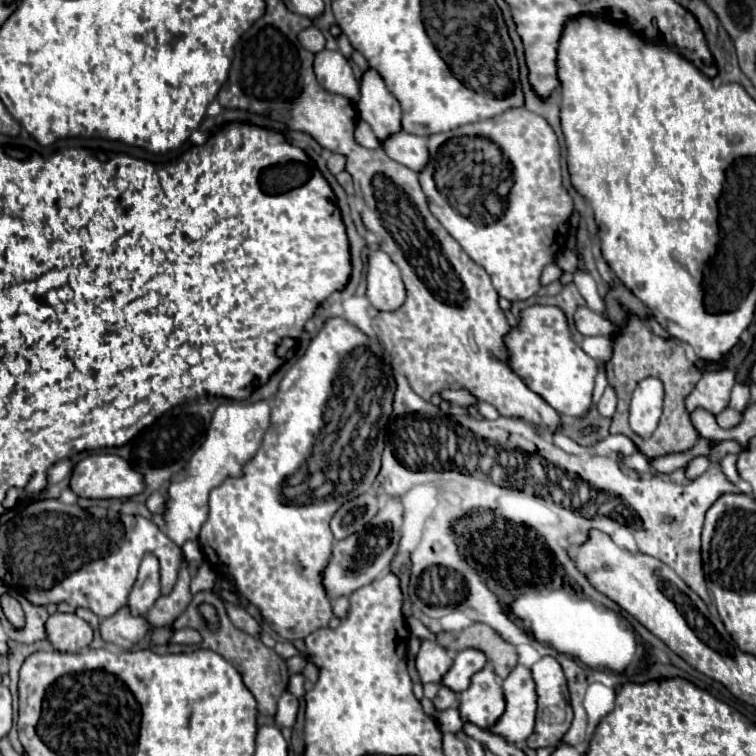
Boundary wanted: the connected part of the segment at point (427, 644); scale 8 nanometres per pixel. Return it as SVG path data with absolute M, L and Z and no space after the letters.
M420 640L420 650L416 654L416 670L422 682L440 682L440 678L448 672L452 660L446 650L432 640Z

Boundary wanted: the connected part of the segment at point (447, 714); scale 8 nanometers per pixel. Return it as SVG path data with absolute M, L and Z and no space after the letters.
M448 708L444 712L436 712L434 718L436 718L442 732L460 732L462 730L462 720L458 718L458 712L454 708Z

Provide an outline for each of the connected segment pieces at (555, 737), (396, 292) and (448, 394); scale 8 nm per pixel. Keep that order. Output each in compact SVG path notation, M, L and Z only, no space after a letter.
M552 656L540 658L530 668L530 672L532 672L532 678L536 684L538 710L536 710L536 728L534 728L532 736L528 738L528 746L534 750L542 748L542 746L556 746L564 738L564 734L572 722L572 706L570 706L570 694L566 688L564 672L562 672L560 664L556 662L556 658L552 658Z
M382 250L368 256L368 300L380 312L394 312L406 300L398 266Z
M444 390L442 398L448 400L450 404L460 404L460 406L470 406L476 402L476 398L472 398L472 394L468 394L466 390Z

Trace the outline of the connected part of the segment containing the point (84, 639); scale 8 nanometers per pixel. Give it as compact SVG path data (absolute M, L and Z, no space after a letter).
M56 612L46 620L46 638L54 646L54 650L78 652L90 646L94 630L76 614Z

